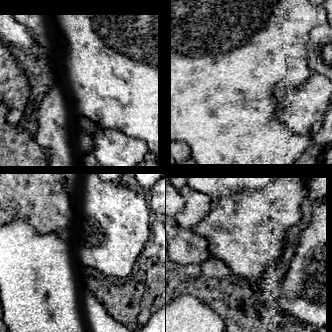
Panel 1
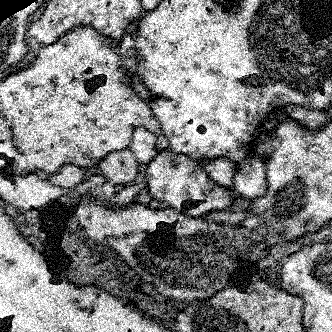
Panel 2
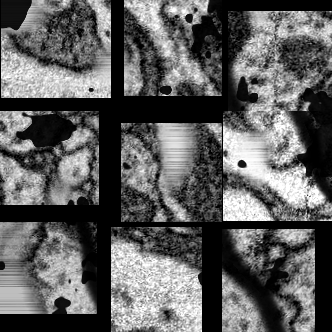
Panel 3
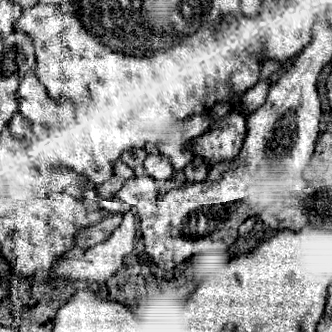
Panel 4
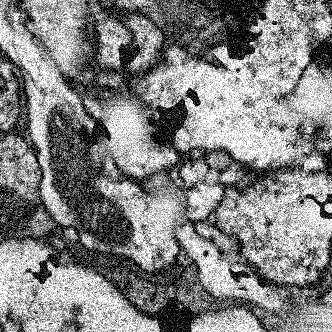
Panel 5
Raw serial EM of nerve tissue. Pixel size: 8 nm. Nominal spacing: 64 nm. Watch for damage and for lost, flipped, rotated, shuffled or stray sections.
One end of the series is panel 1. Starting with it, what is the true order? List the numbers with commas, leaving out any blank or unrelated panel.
1, 4, 5, 3, 2

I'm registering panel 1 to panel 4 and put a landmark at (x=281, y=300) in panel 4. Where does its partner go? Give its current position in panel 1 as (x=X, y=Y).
(x=45, y=304)

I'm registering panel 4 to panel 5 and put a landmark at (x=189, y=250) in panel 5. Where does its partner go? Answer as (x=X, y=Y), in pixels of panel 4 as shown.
(x=131, y=244)

